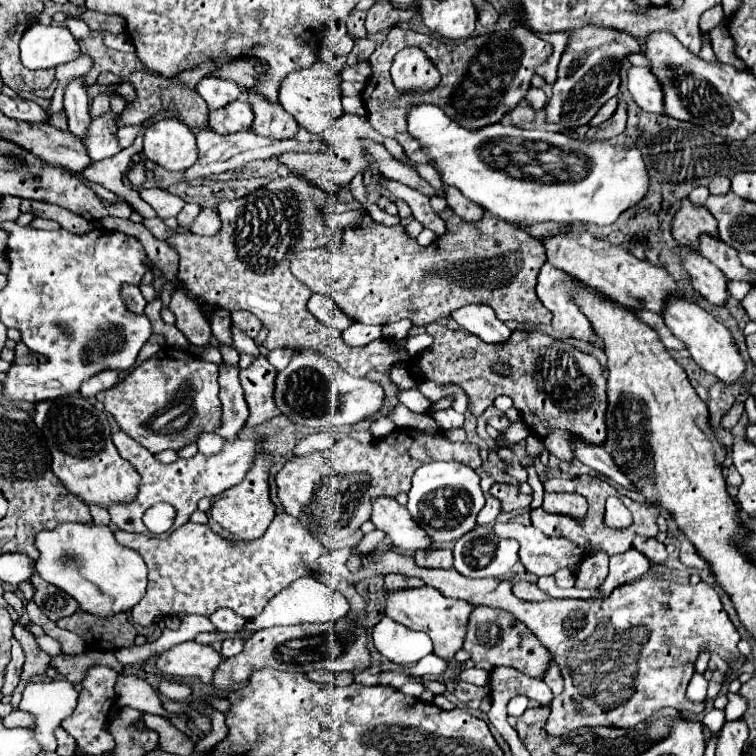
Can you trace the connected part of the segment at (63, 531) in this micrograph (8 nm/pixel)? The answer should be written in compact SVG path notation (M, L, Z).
M65 523L53 531L41 531L37 535L37 549L41 553L37 573L69 593L91 615L111 617L129 611L145 595L147 567L137 551L115 541L111 527Z

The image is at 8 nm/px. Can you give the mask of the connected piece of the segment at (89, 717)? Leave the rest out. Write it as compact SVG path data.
M97 665L97 667L91 667L85 681L81 683L83 689L79 693L79 705L75 707L75 711L62 721L61 727L69 734L73 735L77 739L77 745L83 749L83 753L87 755L105 755L107 751L111 751L115 747L115 741L113 737L103 729L107 717L109 717L109 711L115 703L115 691L113 691L113 685L117 681L117 673L109 667L103 667L103 665Z

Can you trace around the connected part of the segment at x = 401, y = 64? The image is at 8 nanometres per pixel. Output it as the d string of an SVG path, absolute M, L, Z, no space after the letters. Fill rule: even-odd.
M407 47L395 55L390 69L392 81L399 92L427 93L439 85L439 71L417 47Z

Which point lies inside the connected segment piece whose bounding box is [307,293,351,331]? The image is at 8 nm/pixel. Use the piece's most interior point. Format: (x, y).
(322, 307)

